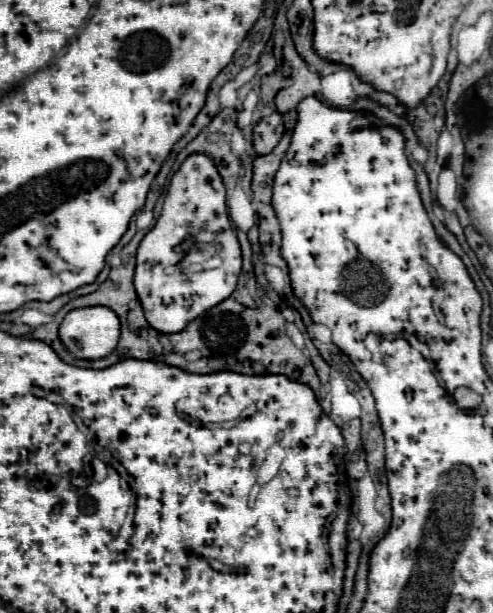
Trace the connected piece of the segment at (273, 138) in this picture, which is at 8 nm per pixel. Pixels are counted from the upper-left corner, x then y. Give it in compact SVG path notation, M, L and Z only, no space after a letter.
M271 112L261 118L253 130L253 146L257 154L269 154L281 140L285 132L283 116L279 112Z

